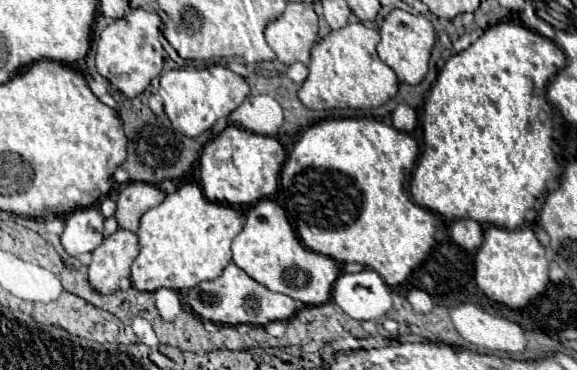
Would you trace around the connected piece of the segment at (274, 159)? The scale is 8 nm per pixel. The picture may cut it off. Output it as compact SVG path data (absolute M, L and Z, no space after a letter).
M228 126L206 144L200 156L200 180L208 200L240 206L268 198L278 188L278 176L286 160L284 146L274 136L248 132L240 126Z

